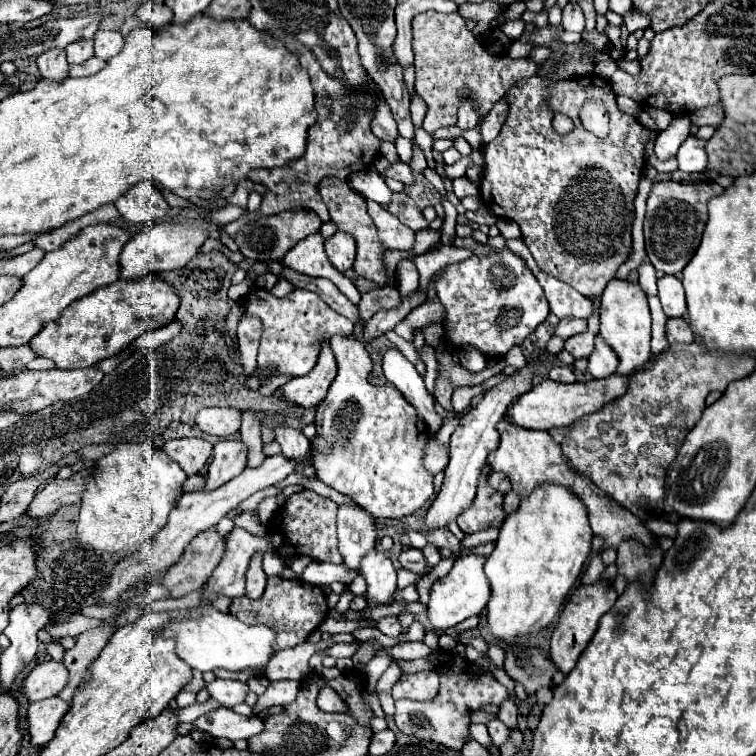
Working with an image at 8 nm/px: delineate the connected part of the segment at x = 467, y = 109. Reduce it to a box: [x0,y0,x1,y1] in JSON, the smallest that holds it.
[457,99,481,129]

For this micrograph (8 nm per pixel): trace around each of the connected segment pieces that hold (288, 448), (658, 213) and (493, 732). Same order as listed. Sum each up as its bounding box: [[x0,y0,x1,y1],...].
[[273,425,309,459],[643,181,723,275],[487,719,509,747]]

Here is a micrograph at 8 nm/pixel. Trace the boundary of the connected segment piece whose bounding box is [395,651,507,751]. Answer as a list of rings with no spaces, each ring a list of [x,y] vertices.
[[[451,651],[439,653],[440,668],[446,673],[440,676],[440,687],[437,697],[431,701],[395,701],[395,723],[397,727],[407,733],[415,735],[423,741],[433,741],[439,745],[445,745],[447,749],[461,751],[465,741],[471,737],[469,725],[471,725],[471,713],[477,709],[483,709],[485,705],[499,705],[507,699],[507,689],[493,679],[487,671],[475,667],[473,663],[465,661],[463,665],[455,665],[455,655]]]

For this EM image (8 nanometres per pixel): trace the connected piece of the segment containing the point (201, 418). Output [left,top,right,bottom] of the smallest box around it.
[197,407,241,437]

